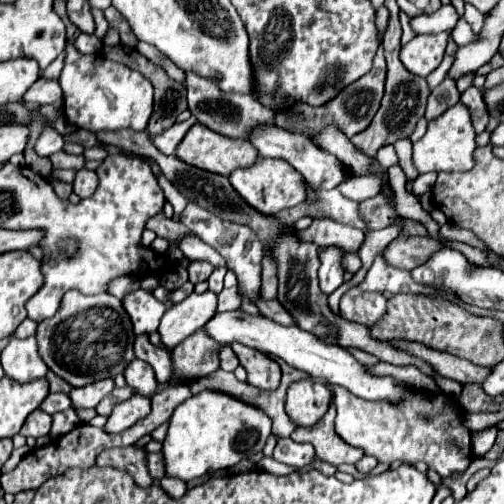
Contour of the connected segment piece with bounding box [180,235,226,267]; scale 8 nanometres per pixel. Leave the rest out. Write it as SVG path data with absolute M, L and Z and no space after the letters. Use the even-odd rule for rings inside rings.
M186 237L184 241L180 241L180 251L184 253L184 257L188 257L190 261L208 261L214 267L226 267L226 261L222 255L218 255L214 249L210 249L210 245L198 241L198 237Z

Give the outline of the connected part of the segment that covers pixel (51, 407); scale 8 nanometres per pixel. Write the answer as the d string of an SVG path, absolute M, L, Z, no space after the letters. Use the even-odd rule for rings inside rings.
M50 393L50 395L42 401L42 405L40 405L40 409L46 411L48 415L54 415L54 413L64 411L64 409L68 409L68 407L70 407L70 397L68 397L66 393Z

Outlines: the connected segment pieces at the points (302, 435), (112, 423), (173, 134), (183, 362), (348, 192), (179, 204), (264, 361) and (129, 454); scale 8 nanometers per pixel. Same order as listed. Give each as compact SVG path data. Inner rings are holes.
M331 404L326 415L318 423L310 427L296 427L290 437L298 443L314 445L316 459L320 461L332 463L336 467L342 463L354 465L364 457L364 453L362 449L356 449L338 437L338 433L334 431L334 417L336 417L336 409L334 404Z
M132 395L128 401L114 407L112 415L108 417L104 431L106 433L122 433L130 429L138 419L144 419L150 413L150 399Z
M190 117L188 121L176 123L174 127L166 129L164 133L160 133L160 135L156 135L156 137L148 133L148 137L150 137L150 141L152 141L152 143L156 143L158 151L162 151L164 155L172 155L172 153L174 153L174 149L178 147L178 143L182 141L182 137L186 135L186 131L192 127L192 123L194 123L194 121L196 121L196 119L194 119L194 117Z
M204 327L186 337L176 349L170 351L170 355L174 355L174 369L178 369L178 381L170 381L170 387L180 385L182 377L196 379L214 373L220 367L220 347L222 345L216 343Z
M362 175L362 177L350 177L344 181L342 187L338 187L346 197L356 201L366 201L382 191L382 179L376 175Z
M160 173L158 175L158 183L160 183L160 187L164 189L164 195L166 195L166 199L172 203L172 207L174 207L174 213L176 215L181 215L182 207L186 207L186 197L170 183L170 181L166 181L166 177Z
M230 345L240 361L240 365L248 373L248 383L262 389L262 391L272 391L280 385L280 365L270 359L266 353L258 353L246 345Z
M132 445L126 449L106 449L96 457L96 467L122 469L128 475L132 475L134 483L142 489L152 485L152 479L150 479L148 469L146 469L146 451L142 447L136 449Z

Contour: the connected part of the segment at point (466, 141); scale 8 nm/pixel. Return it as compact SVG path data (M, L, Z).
M456 103L444 113L444 117L430 121L426 135L414 143L414 165L418 173L470 171L474 167L474 149L476 149L476 131L468 117L468 107Z

